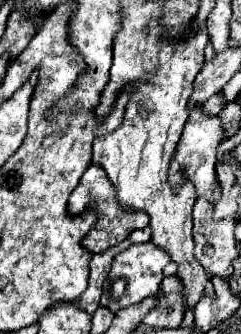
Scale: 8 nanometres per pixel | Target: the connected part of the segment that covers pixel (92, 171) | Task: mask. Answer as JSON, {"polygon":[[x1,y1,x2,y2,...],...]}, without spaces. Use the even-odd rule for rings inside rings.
{"polygon":[[91,164,85,172,85,176,81,178,81,182,77,184,77,188,73,190,71,198,69,198,69,212,77,214,83,212,87,206,95,206,97,208,97,224,95,228,91,228,89,236,83,240,83,246,87,250,91,250,93,254,97,252,105,252,109,246,119,244,121,240,125,240,129,236,129,232,133,232,135,228,145,228,149,226,149,216,145,214,145,210,135,210,135,212,127,212,127,208,123,208,117,202,117,192,115,186,107,180,107,174,103,170,101,164]]}

